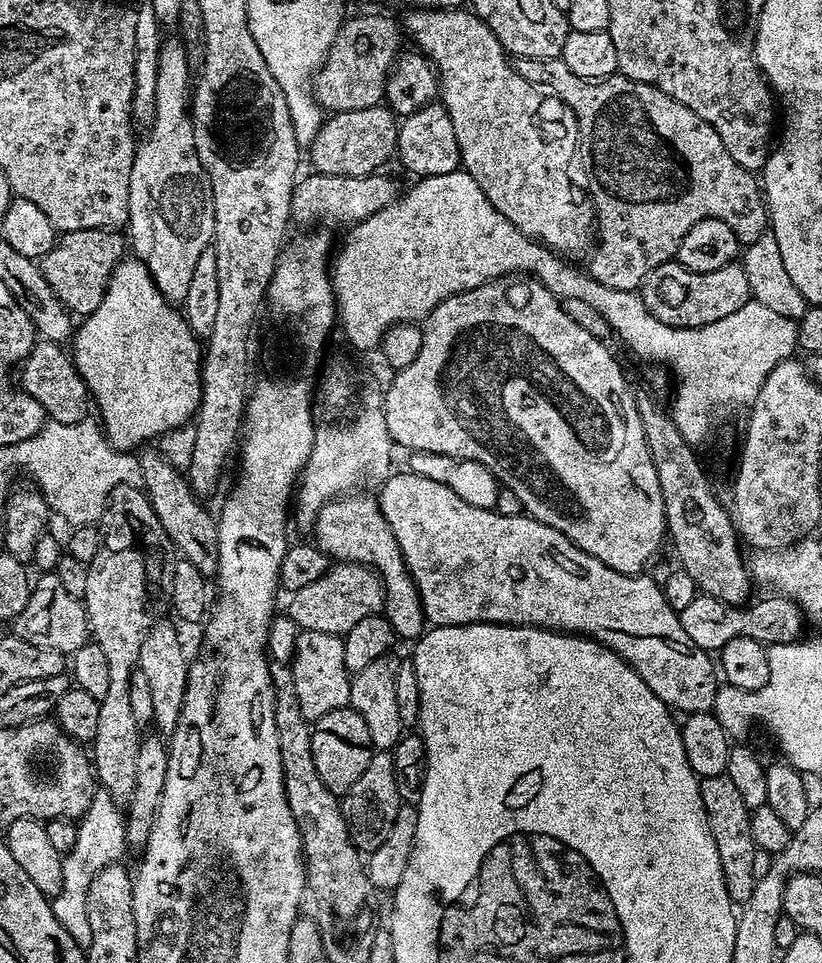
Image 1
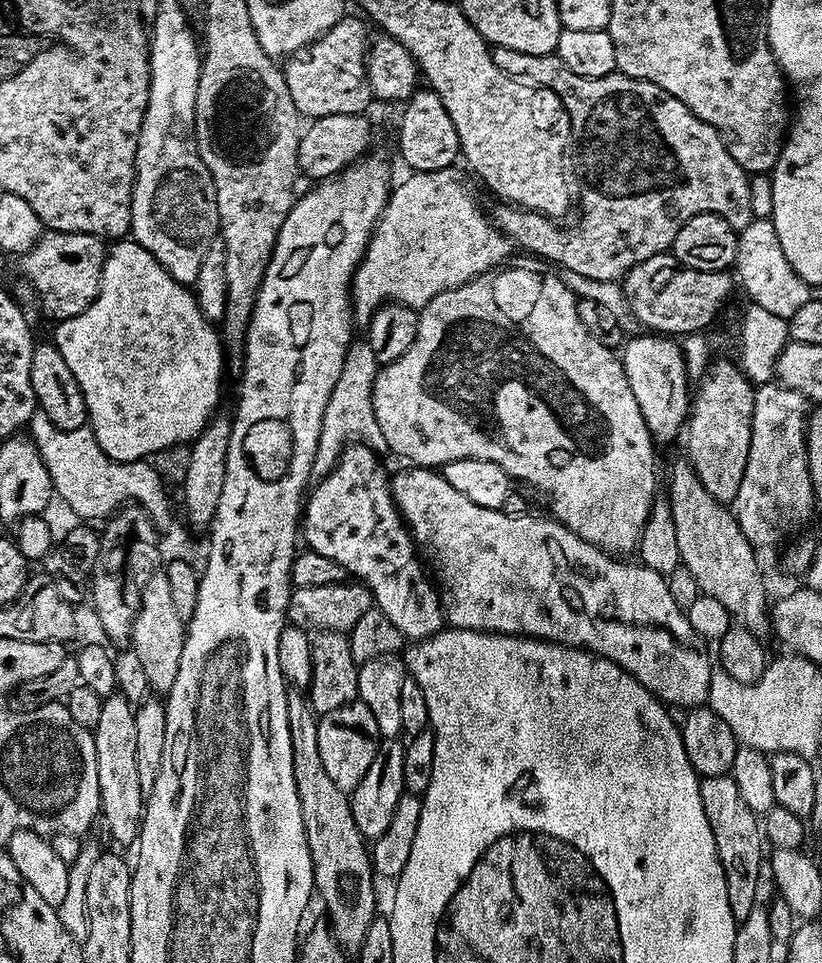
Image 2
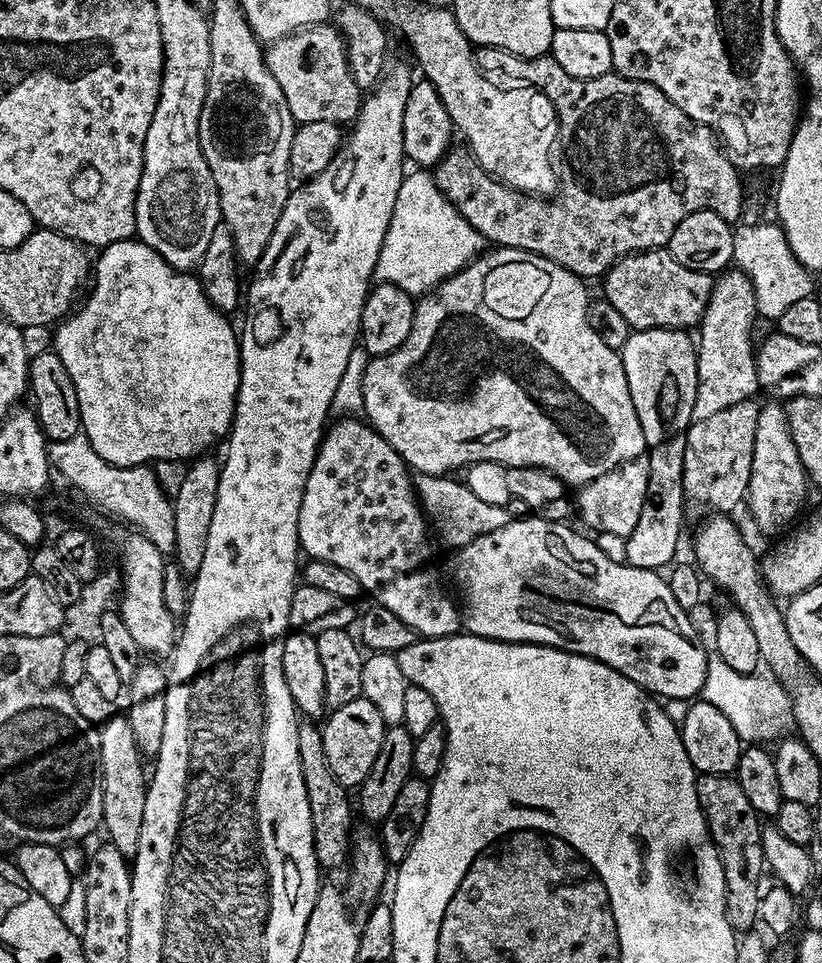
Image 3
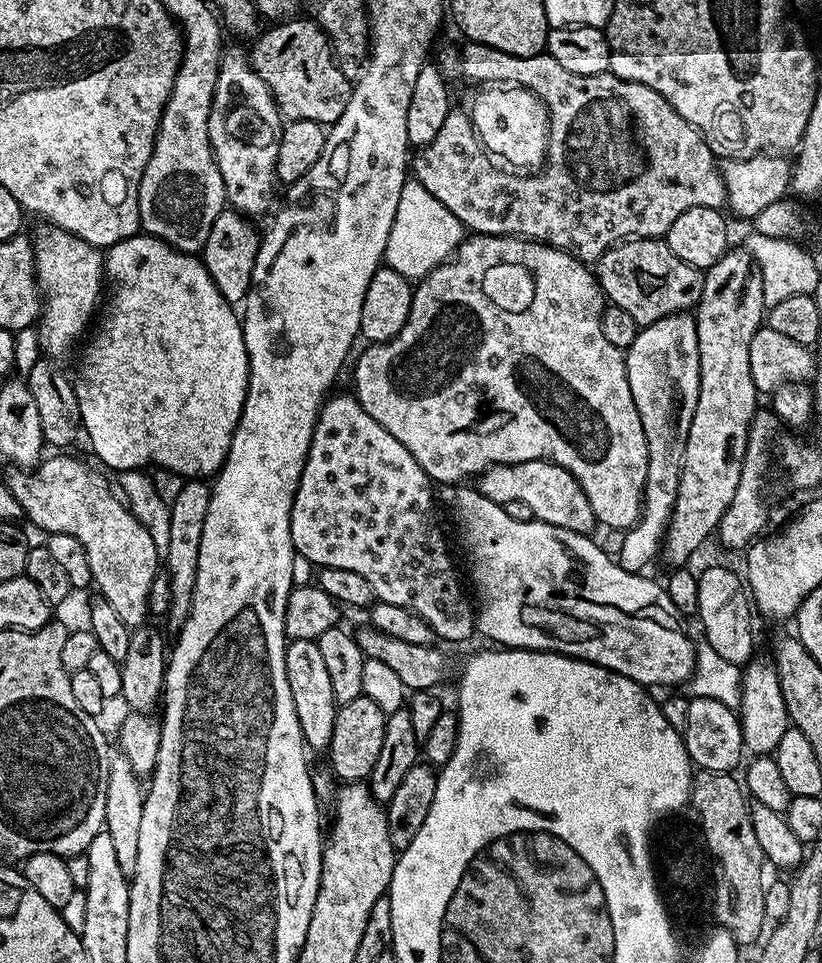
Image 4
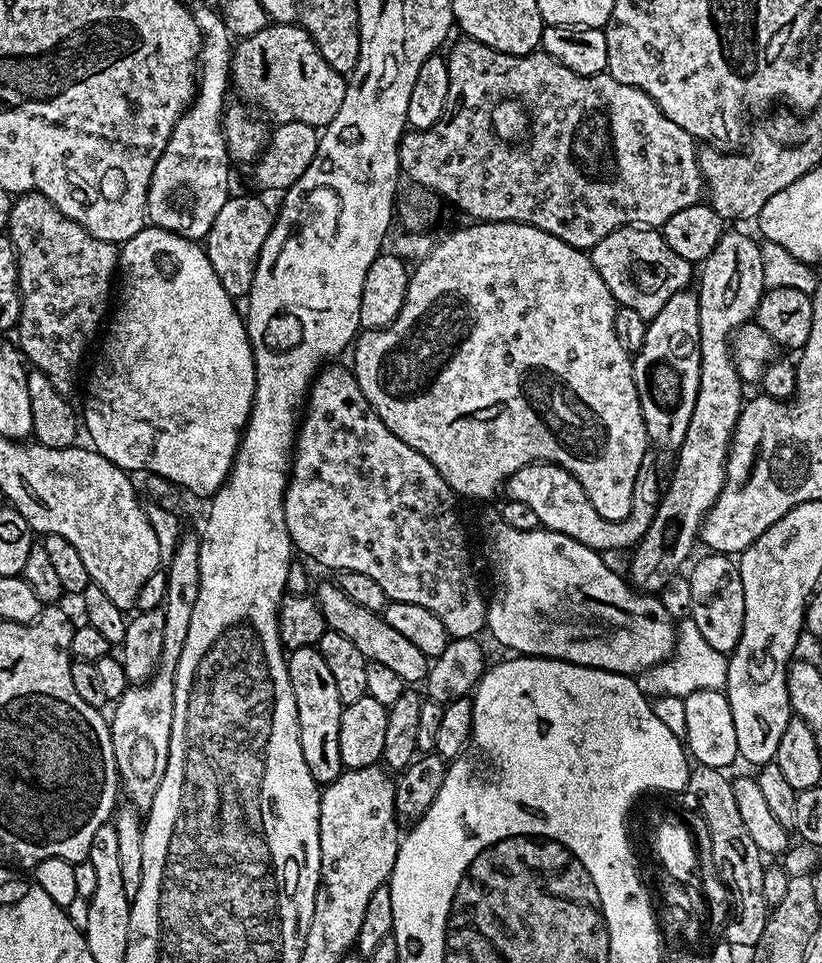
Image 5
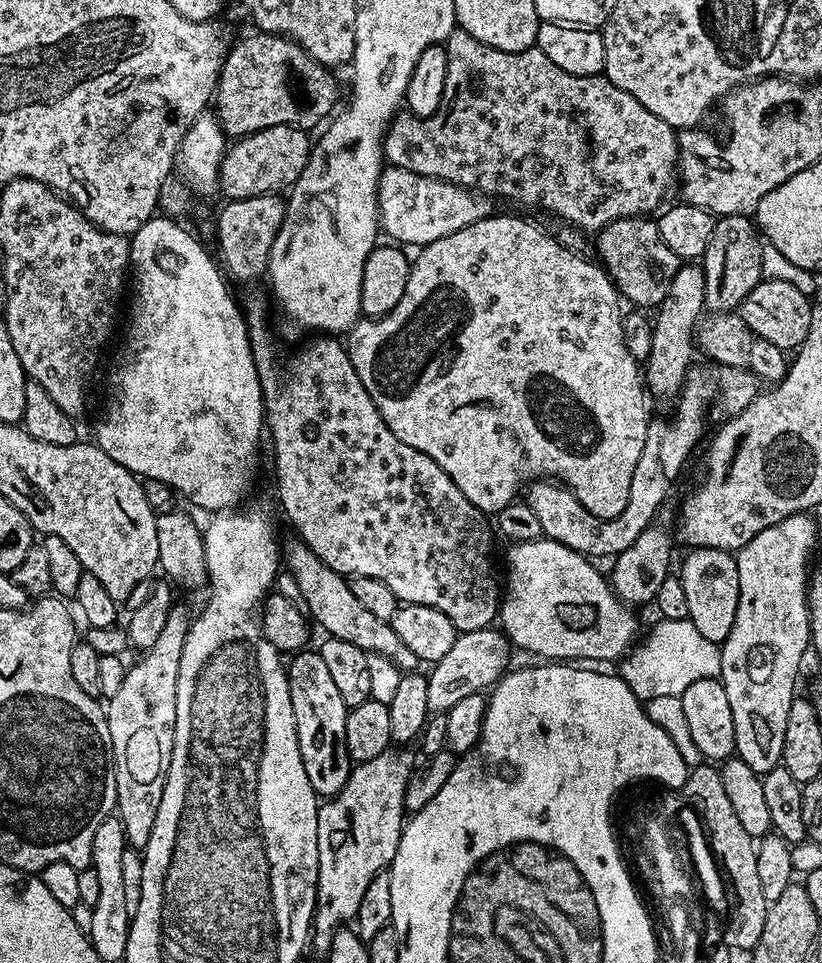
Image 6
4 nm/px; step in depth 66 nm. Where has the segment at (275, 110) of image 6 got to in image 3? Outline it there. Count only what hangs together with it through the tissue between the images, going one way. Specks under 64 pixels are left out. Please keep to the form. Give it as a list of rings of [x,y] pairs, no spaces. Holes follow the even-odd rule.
[[[335,23],[309,24],[271,41],[267,45],[264,61],[278,86],[282,86],[286,106],[290,106],[290,114],[297,125],[334,122],[344,126],[359,114],[362,90],[358,82],[354,82],[354,74],[348,65],[348,50]]]

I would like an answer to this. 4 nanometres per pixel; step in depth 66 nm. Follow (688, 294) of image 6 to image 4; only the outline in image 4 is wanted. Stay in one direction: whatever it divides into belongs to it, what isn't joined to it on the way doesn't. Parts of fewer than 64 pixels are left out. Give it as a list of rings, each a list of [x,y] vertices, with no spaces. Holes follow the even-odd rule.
[[[691,311],[679,312],[643,325],[633,344],[626,349],[624,365],[628,371],[630,394],[634,394],[634,406],[646,434],[648,465],[640,518],[623,533],[618,563],[628,572],[643,573],[644,567],[662,552],[664,535],[678,496],[678,482],[682,478],[686,438],[698,406],[700,355],[695,315]]]

